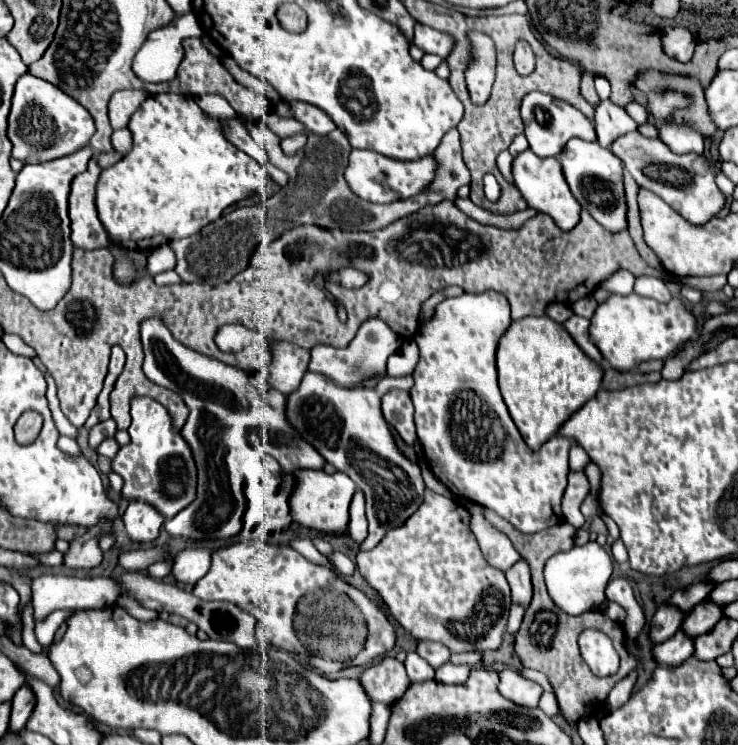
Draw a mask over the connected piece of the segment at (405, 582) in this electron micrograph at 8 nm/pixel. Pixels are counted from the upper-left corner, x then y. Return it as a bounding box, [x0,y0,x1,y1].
[356,490,512,652]

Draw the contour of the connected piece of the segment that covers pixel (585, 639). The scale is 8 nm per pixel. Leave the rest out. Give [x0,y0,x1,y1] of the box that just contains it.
[578,630,618,676]

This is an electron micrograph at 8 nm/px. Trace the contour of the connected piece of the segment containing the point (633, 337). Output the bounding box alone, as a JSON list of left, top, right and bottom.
[590,294,698,372]

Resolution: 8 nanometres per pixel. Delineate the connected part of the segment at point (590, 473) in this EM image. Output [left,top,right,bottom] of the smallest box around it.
[584,462,601,495]

